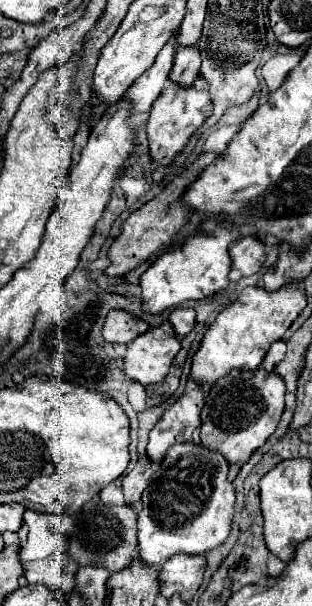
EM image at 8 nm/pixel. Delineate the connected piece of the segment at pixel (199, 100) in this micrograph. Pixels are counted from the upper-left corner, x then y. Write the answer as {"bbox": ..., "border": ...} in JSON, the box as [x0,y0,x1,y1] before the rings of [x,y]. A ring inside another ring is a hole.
{"bbox":[147,85,213,165],"border":[[[167,85],[161,95],[155,99],[151,111],[149,111],[149,123],[147,123],[147,137],[149,137],[149,151],[151,157],[159,165],[167,165],[175,159],[175,155],[189,143],[191,135],[205,123],[205,119],[213,113],[213,101],[207,91],[191,89],[179,89],[179,85]]]}

